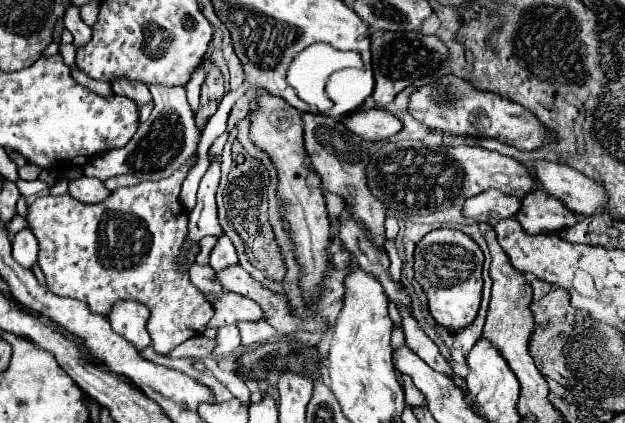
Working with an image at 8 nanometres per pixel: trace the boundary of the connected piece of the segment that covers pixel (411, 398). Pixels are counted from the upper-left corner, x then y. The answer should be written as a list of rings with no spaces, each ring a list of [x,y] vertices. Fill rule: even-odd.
[[[403,376],[401,384],[403,384],[403,390],[405,390],[405,402],[407,402],[409,406],[421,406],[421,404],[425,402],[423,394],[411,384],[411,378],[409,378],[409,376]]]

